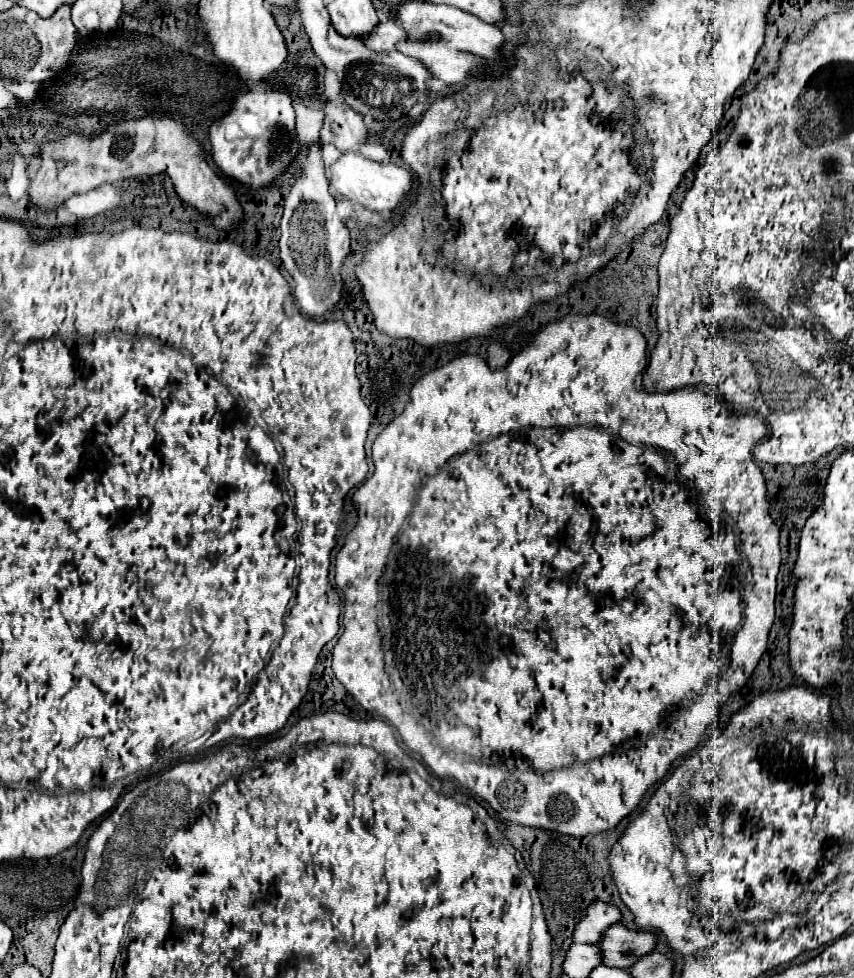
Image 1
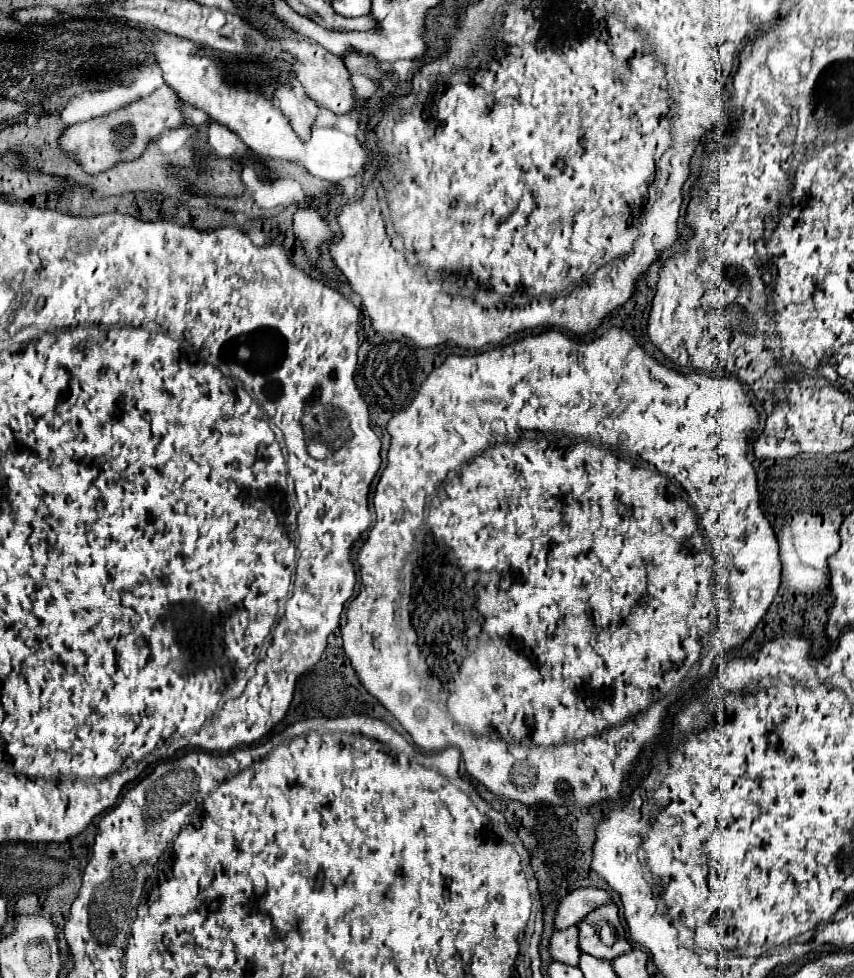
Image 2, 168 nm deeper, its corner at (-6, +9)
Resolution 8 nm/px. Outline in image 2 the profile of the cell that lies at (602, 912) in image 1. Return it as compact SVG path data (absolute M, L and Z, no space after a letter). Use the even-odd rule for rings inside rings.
M580 888L580 890L570 892L558 904L556 928L558 930L566 930L570 926L576 926L592 910L604 906L606 902L610 902L610 894L606 890L600 890L600 888Z

